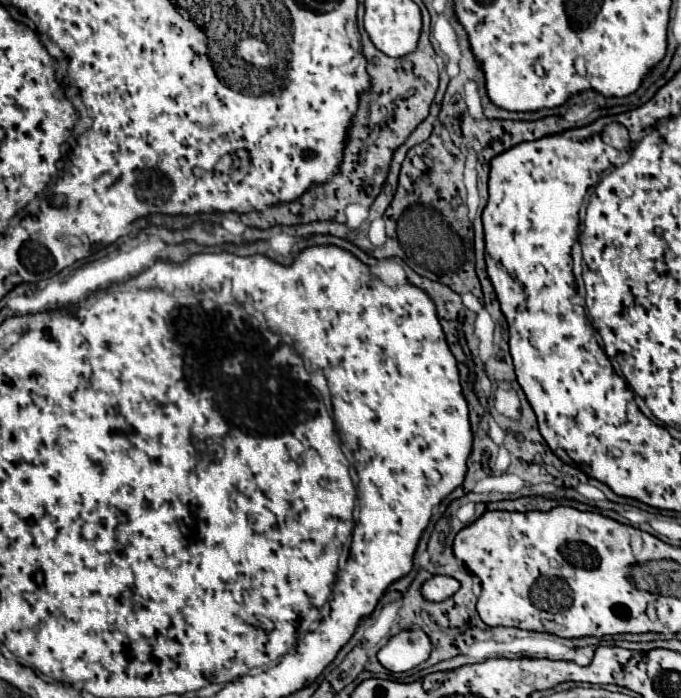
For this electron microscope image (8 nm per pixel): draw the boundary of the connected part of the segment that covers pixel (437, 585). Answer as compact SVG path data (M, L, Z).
M436 575L432 579L428 579L422 585L422 595L431 602L442 602L448 597L452 597L456 591L460 589L460 581L456 581L454 577L444 577L444 575Z

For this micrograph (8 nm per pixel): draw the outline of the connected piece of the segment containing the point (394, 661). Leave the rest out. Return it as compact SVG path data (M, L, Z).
M404 629L378 651L378 661L392 673L410 671L424 663L432 651L430 637L420 629Z

